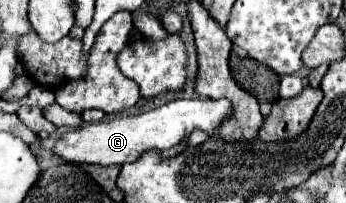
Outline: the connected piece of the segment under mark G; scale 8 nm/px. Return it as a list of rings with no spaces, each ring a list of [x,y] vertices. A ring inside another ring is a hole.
[[[177,99],[163,107],[151,109],[135,117],[119,117],[101,123],[85,123],[83,127],[63,133],[55,143],[55,155],[69,163],[97,163],[97,165],[125,165],[137,161],[147,149],[171,149],[185,141],[195,129],[213,135],[223,121],[233,113],[229,99]]]

